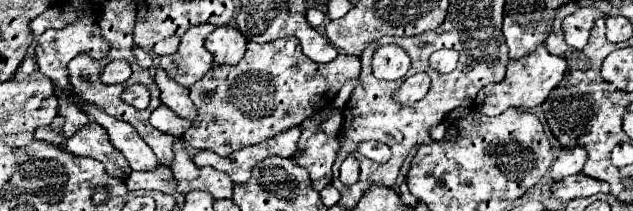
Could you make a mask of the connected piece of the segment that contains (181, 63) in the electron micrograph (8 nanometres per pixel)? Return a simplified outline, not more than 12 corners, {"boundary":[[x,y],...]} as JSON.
{"boundary":[[198,24],[180,38],[172,56],[152,58],[134,46],[142,68],[162,66],[189,88],[212,68],[204,48],[216,26]]}

